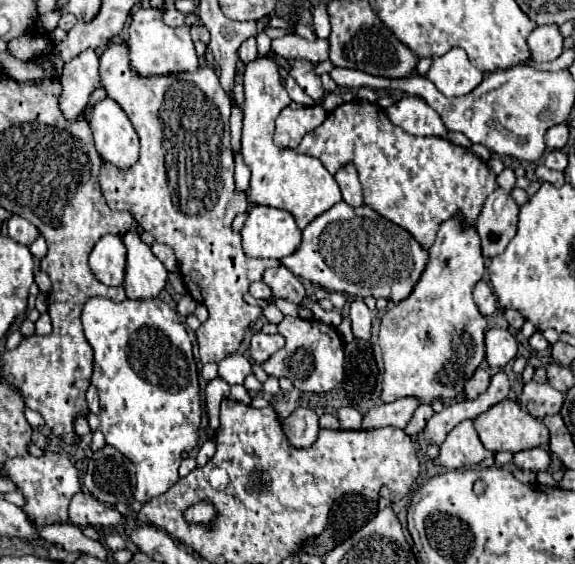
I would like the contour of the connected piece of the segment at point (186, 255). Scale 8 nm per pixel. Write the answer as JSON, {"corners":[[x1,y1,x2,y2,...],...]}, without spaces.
{"corners":[[124,43,108,47,100,57,100,83,108,97,124,109,136,133,140,135,140,159,126,171,104,163,100,169,100,187,110,209,128,211,144,231,154,235,158,243,174,249,184,285,188,287,190,295,208,309,208,321,196,331,200,359,202,363,220,363,240,347,248,325,262,315,262,307,248,305,244,301,250,283,260,281,268,267,280,267,282,263,276,259,248,259,242,251,240,233,234,233,230,227,232,219,240,211,248,209,248,201,246,193,234,191,234,155,230,149,228,129,230,99,220,87,216,71,206,65,196,73,140,77,132,73,128,65,128,47]]}

